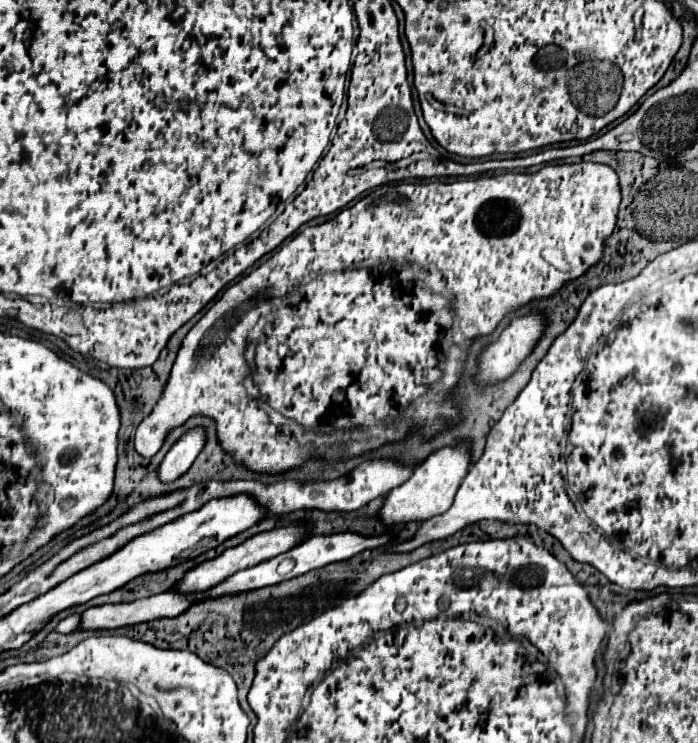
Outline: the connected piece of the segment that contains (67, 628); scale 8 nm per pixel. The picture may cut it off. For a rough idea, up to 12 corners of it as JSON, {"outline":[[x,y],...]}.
{"outline":[[69,615],[57,625],[65,635],[79,631],[79,615]]}

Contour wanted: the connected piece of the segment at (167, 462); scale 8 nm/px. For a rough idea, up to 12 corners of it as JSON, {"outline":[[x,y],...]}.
{"outline":[[205,431],[185,433],[157,469],[163,483],[185,475],[203,449]]}

